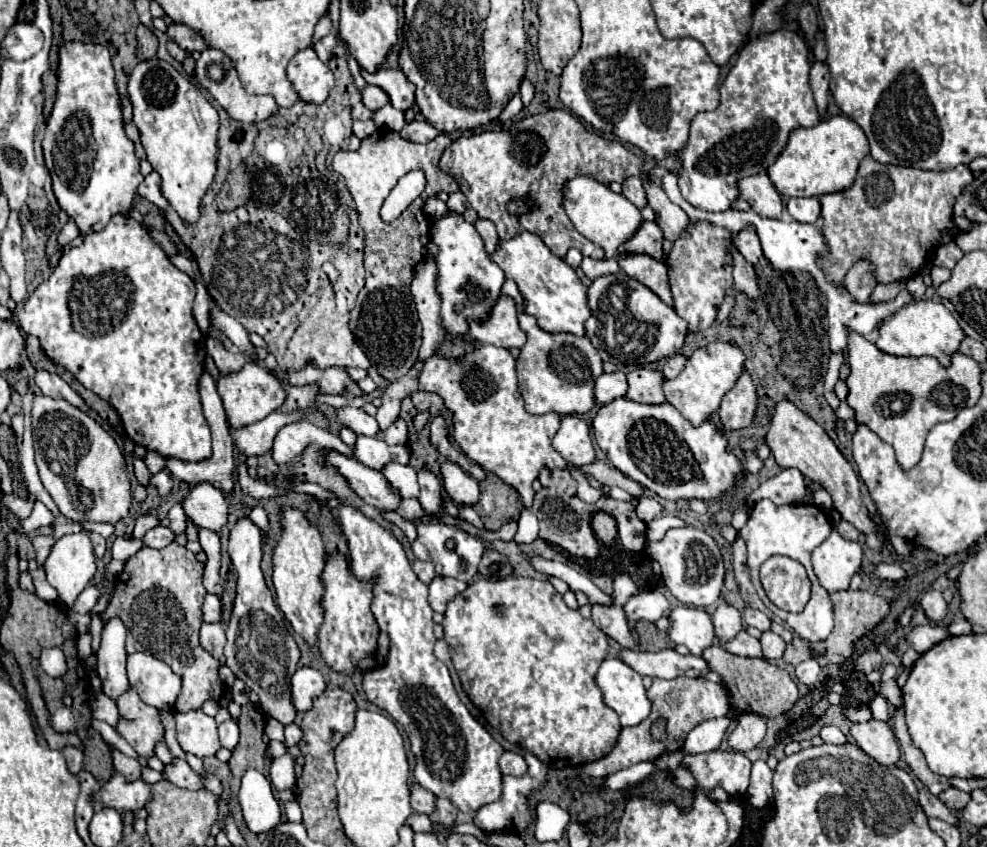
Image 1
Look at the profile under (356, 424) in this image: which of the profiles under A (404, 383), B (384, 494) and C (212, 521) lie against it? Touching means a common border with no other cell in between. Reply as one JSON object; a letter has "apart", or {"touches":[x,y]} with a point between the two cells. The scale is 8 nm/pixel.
{"A":{"touches":[378,423]},"B":"apart","C":"apart"}

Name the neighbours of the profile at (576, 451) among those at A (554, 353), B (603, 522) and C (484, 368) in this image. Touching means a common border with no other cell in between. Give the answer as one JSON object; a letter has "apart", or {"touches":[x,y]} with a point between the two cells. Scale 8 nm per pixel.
{"A":{"touches":[573,414]},"B":"apart","C":{"touches":[554,447]}}

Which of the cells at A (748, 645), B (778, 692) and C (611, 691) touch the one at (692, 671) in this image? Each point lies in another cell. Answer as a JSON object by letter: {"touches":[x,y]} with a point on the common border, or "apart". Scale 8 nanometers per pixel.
{"A":"apart","B":{"touches":[707,662]},"C":{"touches":[631,667]}}

